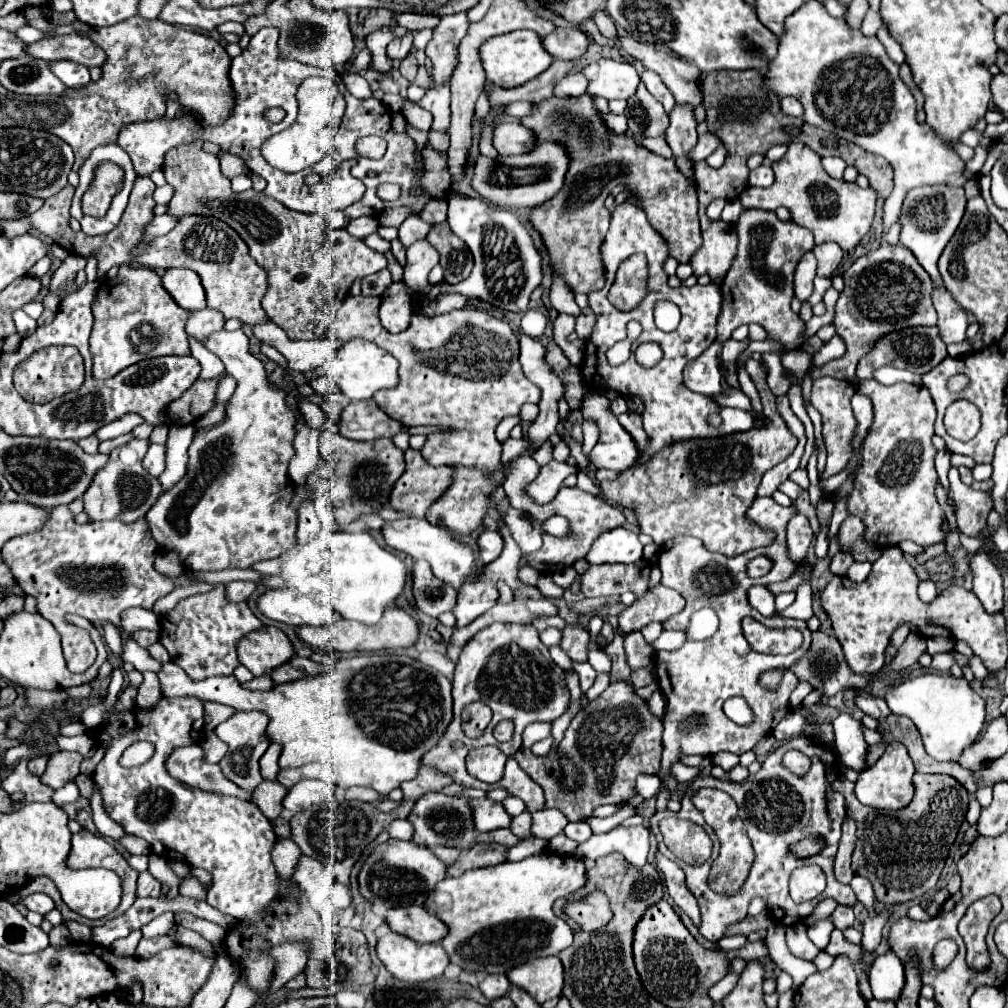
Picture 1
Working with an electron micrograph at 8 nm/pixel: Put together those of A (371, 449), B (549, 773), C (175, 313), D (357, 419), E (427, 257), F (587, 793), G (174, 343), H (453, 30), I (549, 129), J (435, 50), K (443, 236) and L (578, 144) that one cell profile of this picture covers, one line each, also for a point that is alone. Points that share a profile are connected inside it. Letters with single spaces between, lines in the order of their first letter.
A
B F
C G
D
E
H J
I L
K

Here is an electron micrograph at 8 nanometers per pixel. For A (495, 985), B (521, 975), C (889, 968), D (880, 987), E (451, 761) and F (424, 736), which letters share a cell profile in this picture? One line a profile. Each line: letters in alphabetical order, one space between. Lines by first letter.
A
B
C D
E
F

